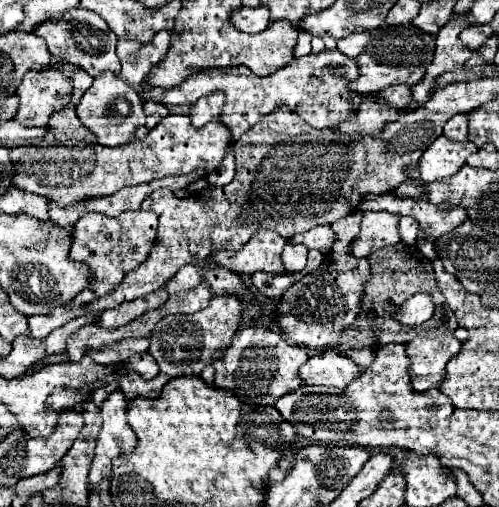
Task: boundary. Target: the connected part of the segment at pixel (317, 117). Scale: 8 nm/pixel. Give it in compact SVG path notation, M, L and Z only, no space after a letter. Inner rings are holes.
M322 51L310 53L306 57L294 59L290 65L278 69L268 77L254 75L248 67L230 67L230 69L206 69L196 75L190 75L180 87L170 89L156 89L144 81L144 99L152 99L164 105L192 105L202 95L212 91L226 93L226 103L220 114L222 125L228 125L232 133L232 141L236 143L248 129L252 129L264 115L272 113L280 105L288 105L292 111L298 113L308 125L316 129L334 127L342 119L354 119L356 109L360 105L362 95L350 93L346 85L358 77L356 61L342 55L340 51Z

